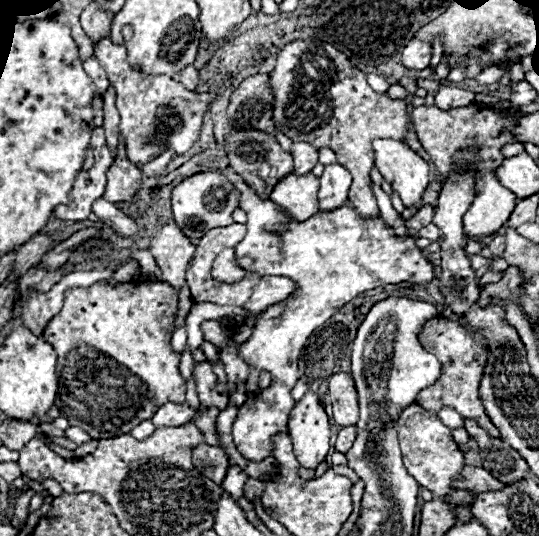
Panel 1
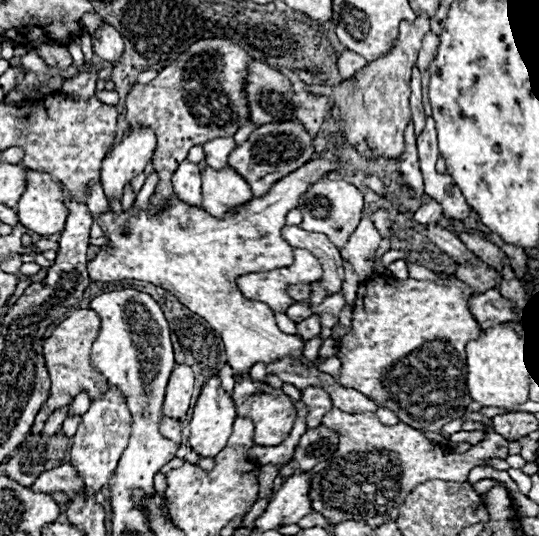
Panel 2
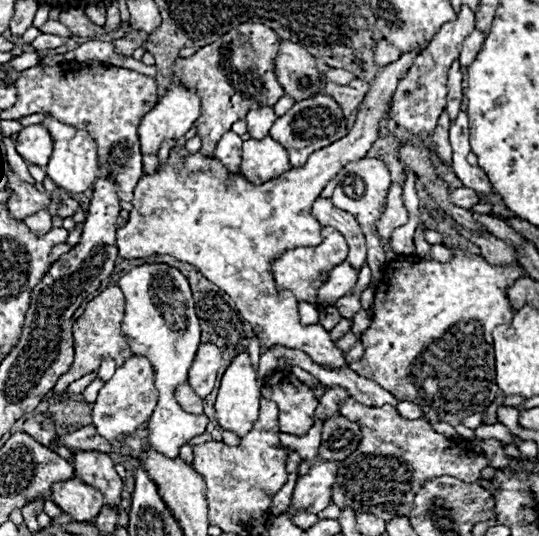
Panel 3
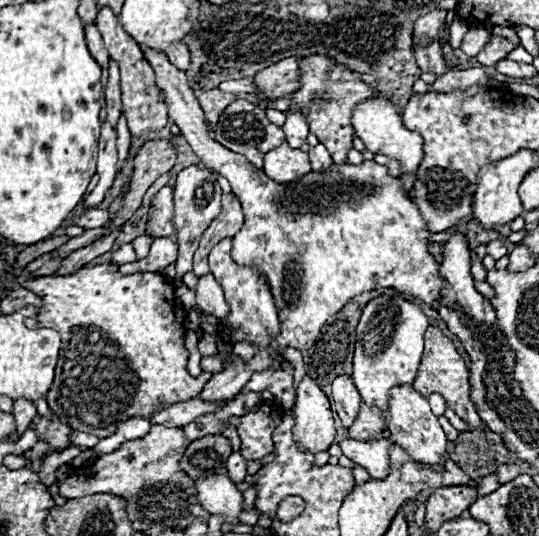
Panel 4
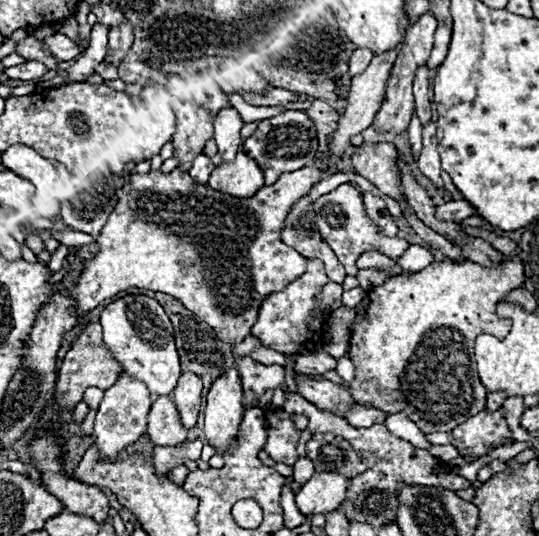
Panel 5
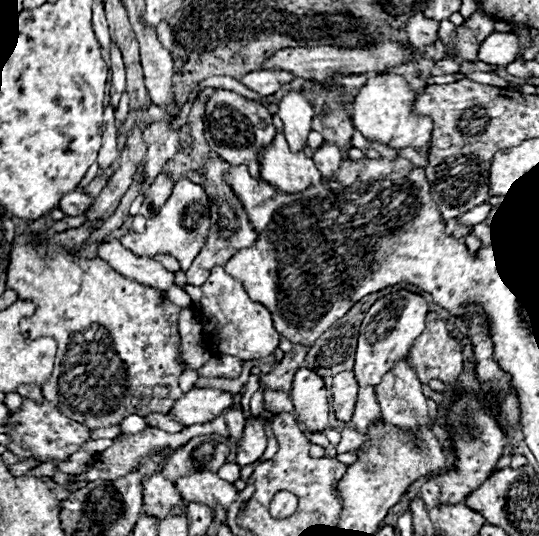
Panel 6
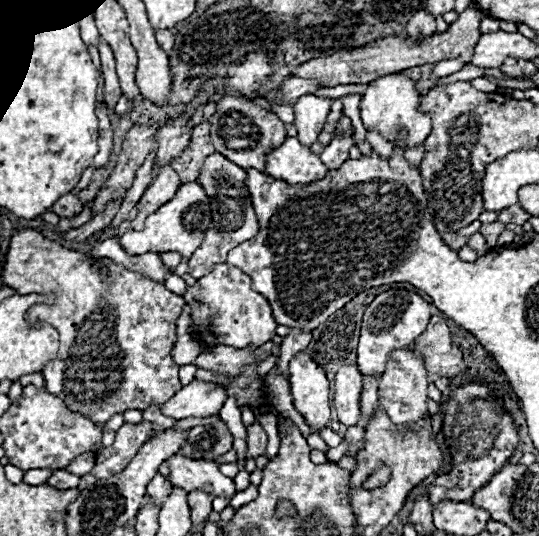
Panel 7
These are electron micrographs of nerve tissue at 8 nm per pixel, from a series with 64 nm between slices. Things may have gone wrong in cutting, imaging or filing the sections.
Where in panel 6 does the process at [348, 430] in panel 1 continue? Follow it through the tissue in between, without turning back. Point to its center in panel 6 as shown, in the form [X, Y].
[367, 411]

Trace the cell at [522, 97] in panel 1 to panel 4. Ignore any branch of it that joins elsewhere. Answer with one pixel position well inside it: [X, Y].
[508, 68]

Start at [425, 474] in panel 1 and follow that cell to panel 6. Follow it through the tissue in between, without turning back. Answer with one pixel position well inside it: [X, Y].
[400, 394]

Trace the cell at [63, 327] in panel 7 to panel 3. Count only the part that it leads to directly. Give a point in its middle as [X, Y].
[428, 341]

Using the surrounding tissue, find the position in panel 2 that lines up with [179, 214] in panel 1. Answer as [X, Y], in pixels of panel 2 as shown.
[353, 219]

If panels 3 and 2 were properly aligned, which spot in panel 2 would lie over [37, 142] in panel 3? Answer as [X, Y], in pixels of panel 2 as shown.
[6, 186]

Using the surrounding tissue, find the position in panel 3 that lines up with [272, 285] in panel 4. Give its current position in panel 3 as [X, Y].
[279, 265]

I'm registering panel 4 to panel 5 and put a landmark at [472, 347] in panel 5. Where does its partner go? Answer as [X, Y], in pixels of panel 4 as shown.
[63, 341]

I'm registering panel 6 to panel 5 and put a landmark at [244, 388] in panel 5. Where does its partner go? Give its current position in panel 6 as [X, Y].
[289, 390]

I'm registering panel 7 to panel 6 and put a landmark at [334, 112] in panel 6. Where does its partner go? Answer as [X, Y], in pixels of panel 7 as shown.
[342, 116]

